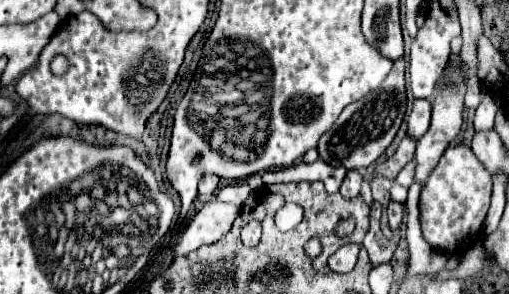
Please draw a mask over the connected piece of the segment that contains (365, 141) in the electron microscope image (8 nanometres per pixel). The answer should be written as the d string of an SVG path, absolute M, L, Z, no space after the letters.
M395 61L391 73L385 79L385 85L377 91L377 95L367 95L343 109L335 125L323 133L319 139L317 151L323 161L335 167L345 169L363 169L371 167L391 145L401 121L405 115L405 61Z

